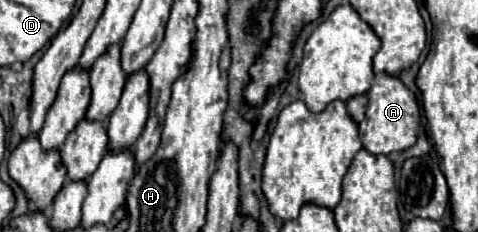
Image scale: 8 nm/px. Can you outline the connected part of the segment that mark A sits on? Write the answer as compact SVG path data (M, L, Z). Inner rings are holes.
M378 73L374 85L368 91L366 119L360 123L360 137L364 149L368 149L374 155L404 151L416 143L418 125L420 125L420 107L416 95L398 77Z

